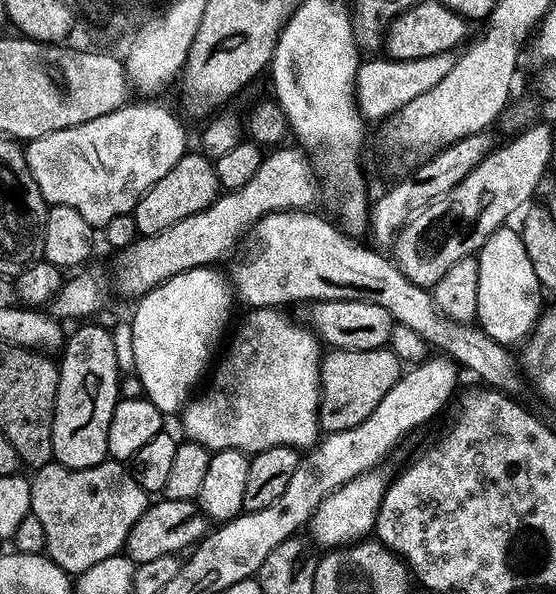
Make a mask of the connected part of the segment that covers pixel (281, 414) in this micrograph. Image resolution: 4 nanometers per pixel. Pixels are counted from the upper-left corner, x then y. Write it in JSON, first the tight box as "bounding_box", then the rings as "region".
{"bounding_box":[181,308,321,454],"region":[[[253,308],[246,314],[247,317],[239,324],[239,329],[231,336],[231,341],[227,344],[227,353],[219,360],[219,365],[210,373],[209,379],[206,381],[207,389],[194,398],[188,399],[187,403],[181,409],[181,417],[183,416],[183,436],[188,440],[197,442],[201,446],[210,448],[212,452],[220,452],[221,450],[237,450],[238,452],[246,452],[254,454],[264,452],[270,448],[290,448],[292,450],[310,450],[315,447],[321,436],[319,426],[319,365],[321,363],[321,341],[310,327],[304,326],[302,323],[294,324],[289,317],[286,316],[286,311],[279,308]]]}

